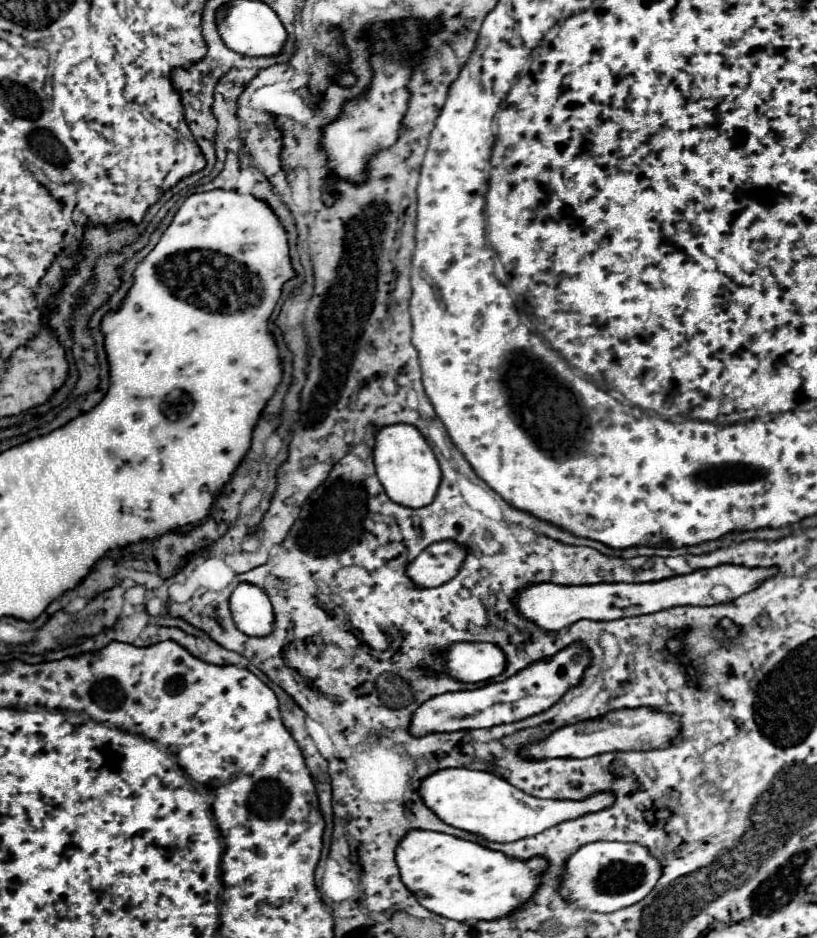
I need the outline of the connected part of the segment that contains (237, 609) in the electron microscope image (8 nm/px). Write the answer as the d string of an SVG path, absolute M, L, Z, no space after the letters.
M240 583L230 597L236 627L250 637L266 637L274 629L274 613L268 595L250 583Z

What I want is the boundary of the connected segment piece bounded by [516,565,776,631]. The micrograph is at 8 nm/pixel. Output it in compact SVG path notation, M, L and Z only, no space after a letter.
M720 565L714 569L700 569L688 575L670 577L656 583L598 583L598 585L554 585L554 583L536 583L522 589L516 595L518 611L534 621L544 631L560 631L568 625L576 623L578 619L592 619L592 621L612 621L622 617L636 617L648 615L670 607L680 605L718 605L734 601L736 597L756 589L762 581L776 573L774 567L770 569L748 569L742 565Z

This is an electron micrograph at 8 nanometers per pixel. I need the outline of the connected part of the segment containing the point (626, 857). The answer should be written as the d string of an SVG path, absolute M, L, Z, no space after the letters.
M596 841L580 847L564 865L562 895L572 907L612 913L642 901L662 877L662 865L640 843Z

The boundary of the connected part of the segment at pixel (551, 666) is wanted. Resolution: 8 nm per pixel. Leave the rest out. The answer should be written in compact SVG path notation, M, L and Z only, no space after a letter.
M572 643L570 647L558 651L554 659L542 659L538 663L532 663L530 667L522 669L520 673L512 675L502 683L488 683L474 691L444 693L428 699L412 715L410 733L426 735L434 731L458 731L458 729L470 731L520 721L524 717L542 713L550 709L558 699L562 699L562 695L566 695L570 687L582 683L586 667L590 667L590 651L586 651L586 647L578 647L578 643Z

